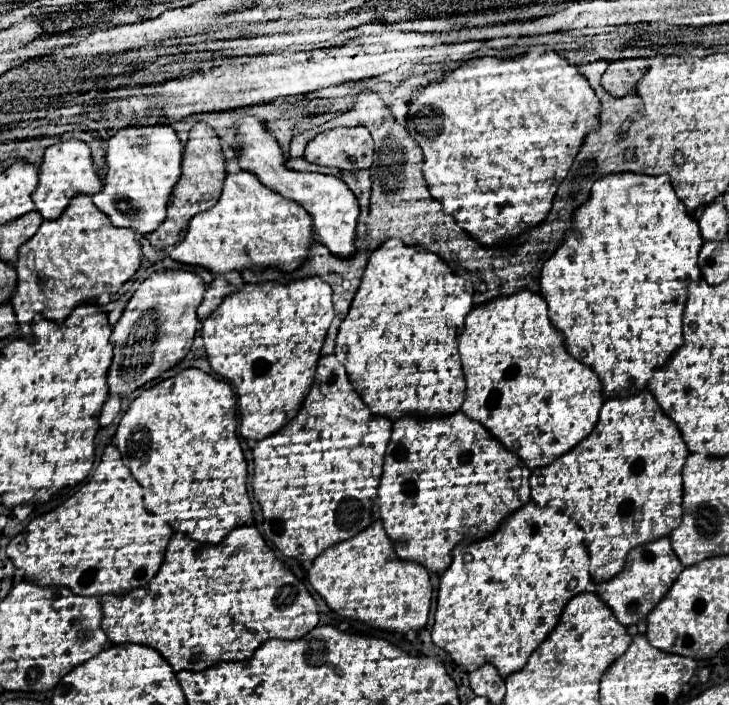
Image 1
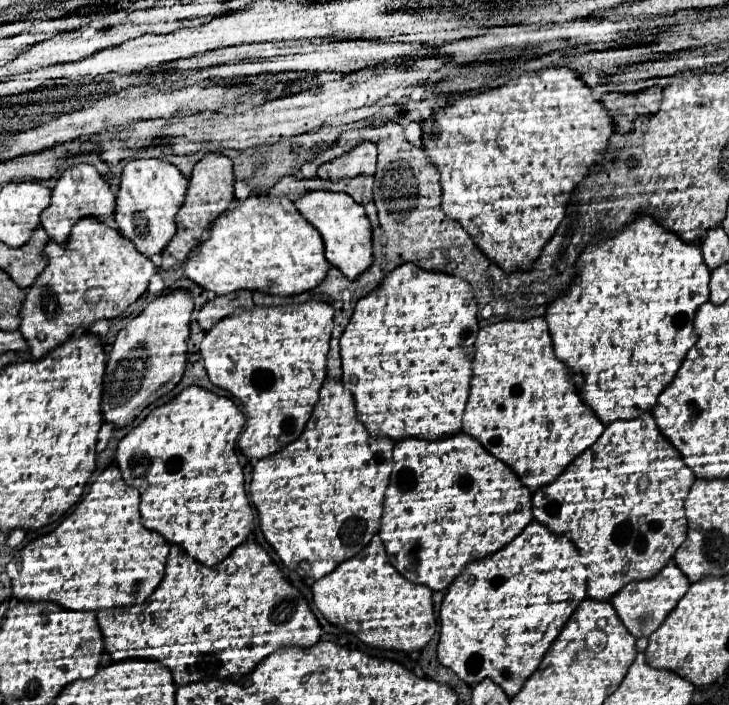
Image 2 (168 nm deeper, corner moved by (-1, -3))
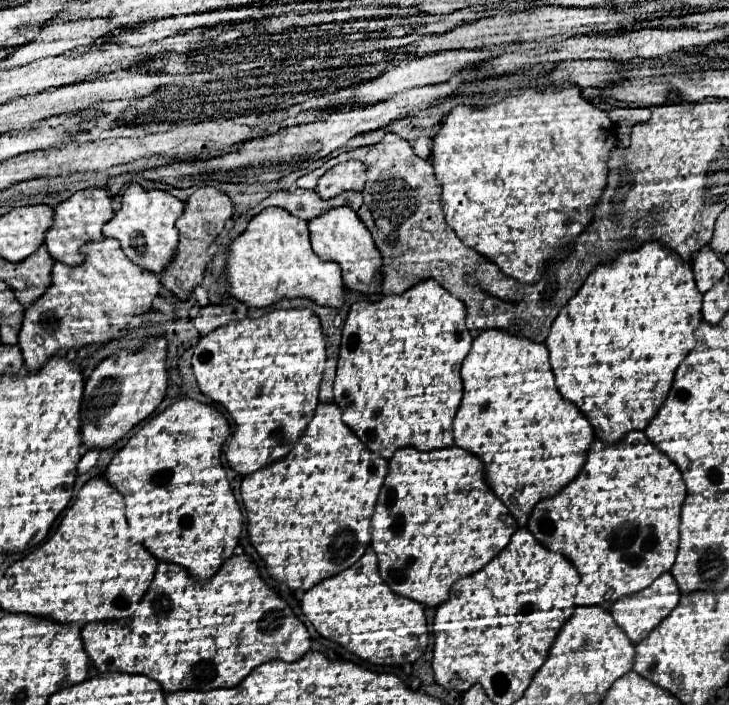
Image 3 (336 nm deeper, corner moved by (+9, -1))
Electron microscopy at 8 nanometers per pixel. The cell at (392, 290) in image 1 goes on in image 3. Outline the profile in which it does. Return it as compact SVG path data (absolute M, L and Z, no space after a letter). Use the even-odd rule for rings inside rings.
M424 279L402 295L354 303L342 329L334 379L334 401L344 413L342 421L370 451L378 451L384 459L390 459L396 449L408 445L420 451L452 447L452 419L462 401L460 367L470 351L470 343L472 335L466 329L464 303L434 279Z

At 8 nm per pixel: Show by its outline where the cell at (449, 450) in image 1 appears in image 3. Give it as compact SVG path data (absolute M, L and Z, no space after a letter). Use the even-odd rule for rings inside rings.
M456 445L434 451L402 447L396 449L392 459L388 461L388 475L380 489L378 503L372 515L370 547L376 551L380 575L392 591L422 605L438 607L450 597L452 583L482 569L508 545L516 529L516 519L486 483L484 463L480 463L476 455Z

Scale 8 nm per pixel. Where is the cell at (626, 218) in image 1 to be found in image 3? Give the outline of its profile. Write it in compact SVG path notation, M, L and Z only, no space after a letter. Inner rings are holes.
M648 241L634 251L620 251L610 263L594 267L580 291L560 309L552 323L546 347L564 399L576 403L588 417L598 439L616 443L632 429L644 429L664 403L676 367L696 345L694 329L702 319L702 293L696 287L692 267L660 241Z

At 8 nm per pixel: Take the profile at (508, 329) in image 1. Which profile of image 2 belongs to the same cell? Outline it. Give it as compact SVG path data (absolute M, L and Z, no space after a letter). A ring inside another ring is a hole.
M542 317L530 321L502 321L480 329L476 339L476 355L472 361L472 387L466 405L462 431L474 437L490 455L504 461L530 493L546 487L558 479L558 475L586 451L602 435L604 425L594 417L594 411L578 397L566 365L560 363L552 349L552 337Z

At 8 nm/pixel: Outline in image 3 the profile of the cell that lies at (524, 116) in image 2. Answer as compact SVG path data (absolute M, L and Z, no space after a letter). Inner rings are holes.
M564 83L560 87L550 85L544 91L524 89L518 97L506 97L504 101L500 101L496 105L488 105L488 107L456 105L438 127L440 129L438 129L436 137L432 139L430 163L434 167L436 179L442 185L442 209L444 209L444 215L446 215L446 223L456 231L456 235L464 241L464 245L476 249L486 259L496 263L504 275L514 277L520 283L536 283L540 279L538 273L544 267L544 263L548 259L562 259L562 249L590 223L590 219L592 219L590 207L598 201L598 197L602 195L602 191L606 187L606 175L608 175L606 161L608 161L608 155L610 155L612 147L616 147L616 135L614 135L614 129L612 129L614 125L612 125L608 113L598 109L590 101L586 101L580 95L580 89L576 85Z

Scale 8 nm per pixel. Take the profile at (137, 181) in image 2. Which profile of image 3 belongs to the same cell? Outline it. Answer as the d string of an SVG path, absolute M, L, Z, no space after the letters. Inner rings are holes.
M138 183L128 185L126 191L120 195L120 199L122 199L120 201L122 207L102 227L104 237L118 239L122 245L122 251L126 253L126 257L132 263L136 263L152 273L164 271L164 267L168 265L168 261L172 259L172 255L176 251L178 229L176 229L174 221L178 219L180 211L184 209L184 203L180 199L176 199L174 195L170 195L168 191L142 189L142 185L138 185Z

